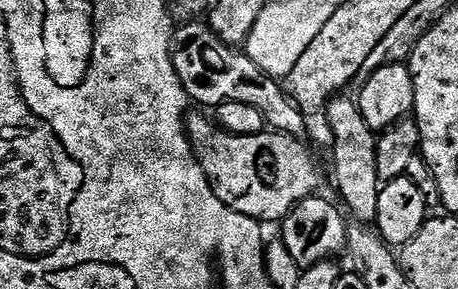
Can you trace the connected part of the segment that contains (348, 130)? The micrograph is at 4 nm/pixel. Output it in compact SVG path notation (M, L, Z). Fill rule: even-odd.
M334 97L329 100L323 112L323 118L329 122L329 131L333 134L333 179L337 182L337 191L341 194L340 202L358 223L373 225L379 213L379 193L382 182L379 179L376 164L376 147L378 136L363 121L363 113L352 98Z

